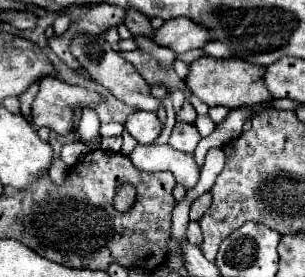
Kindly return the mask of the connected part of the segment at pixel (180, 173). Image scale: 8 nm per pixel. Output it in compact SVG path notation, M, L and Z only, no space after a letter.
M138 144L132 152L132 164L144 172L168 170L174 174L176 182L186 190L194 188L200 178L200 168L194 154L184 154L166 146L142 146Z

